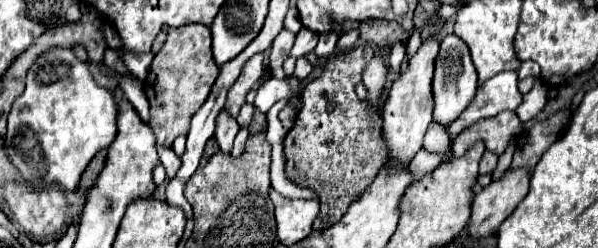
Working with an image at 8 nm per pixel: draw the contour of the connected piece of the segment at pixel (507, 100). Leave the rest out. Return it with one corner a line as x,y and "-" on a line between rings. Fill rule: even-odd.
505,71
485,81
469,109
465,109
465,113
453,125
449,125
447,133
455,137
465,125
471,125
483,117
493,117
501,111
515,111
523,103
523,93
519,91
517,83
519,77
515,71

